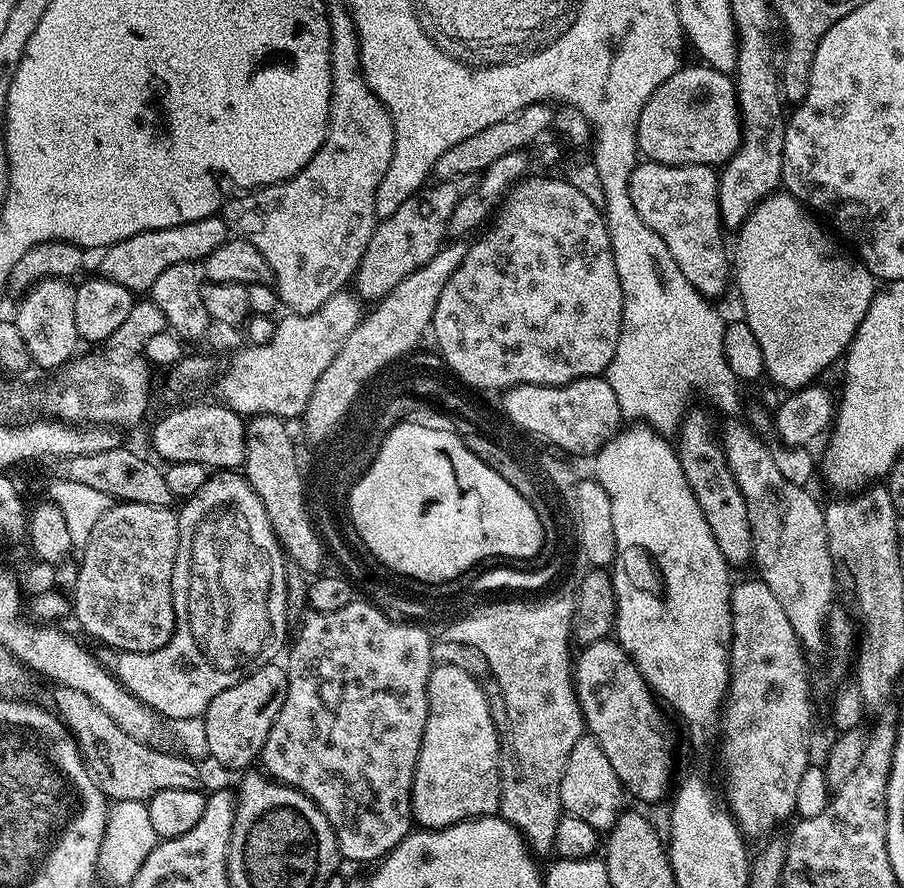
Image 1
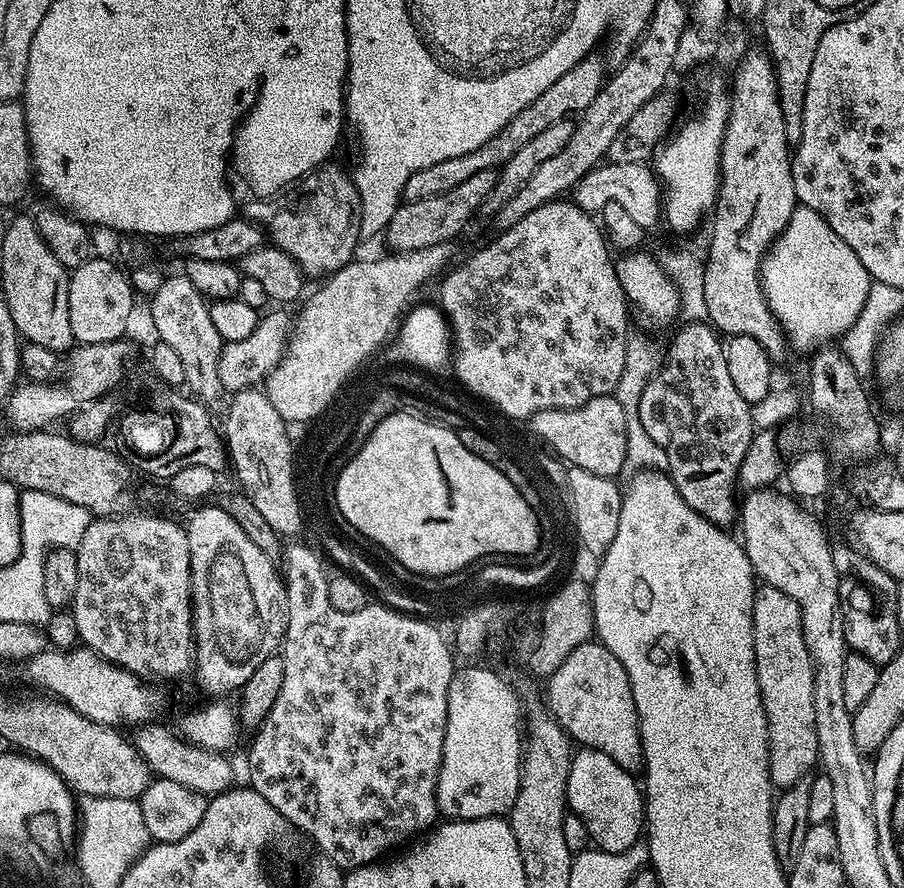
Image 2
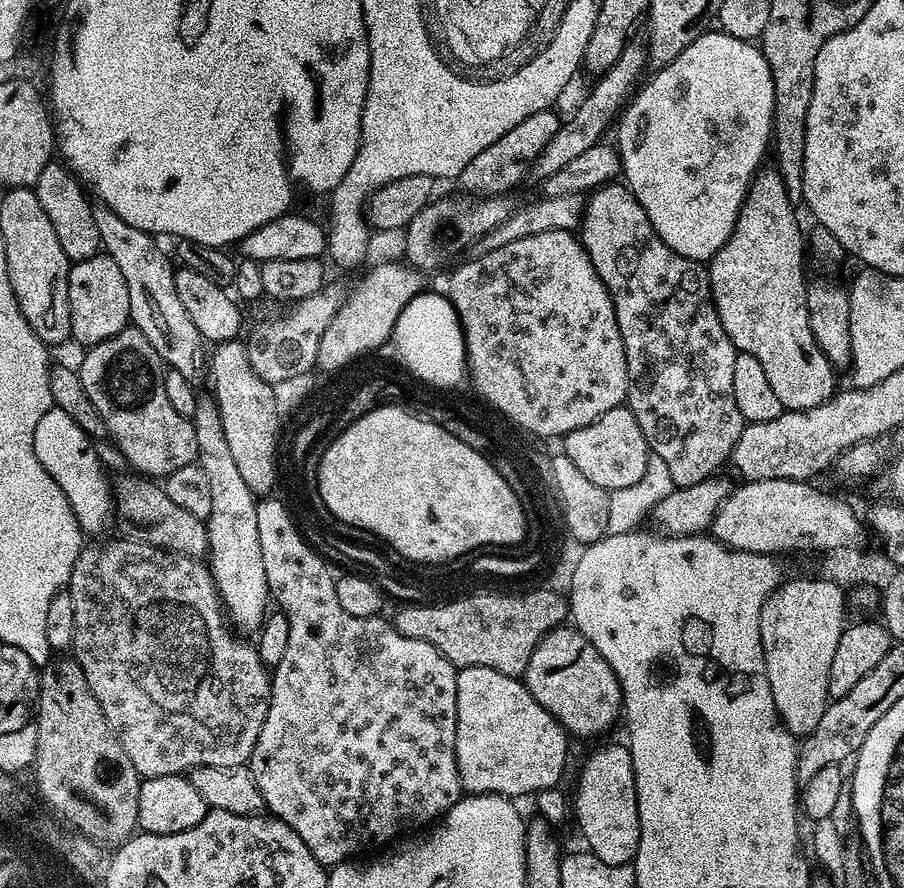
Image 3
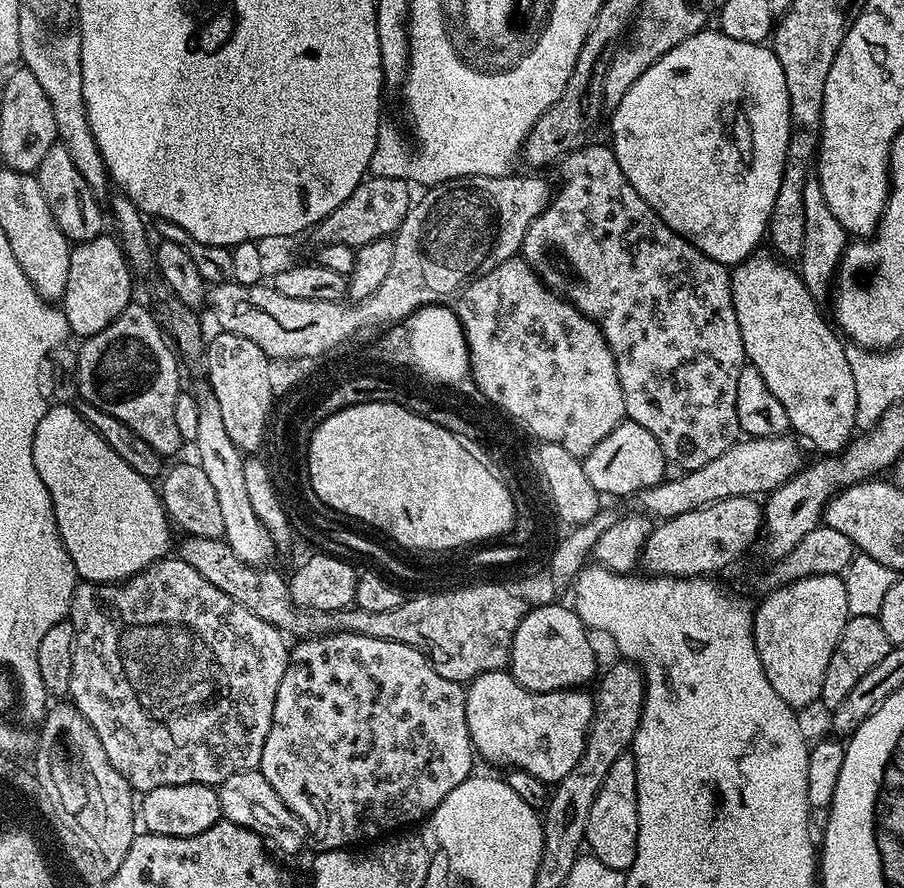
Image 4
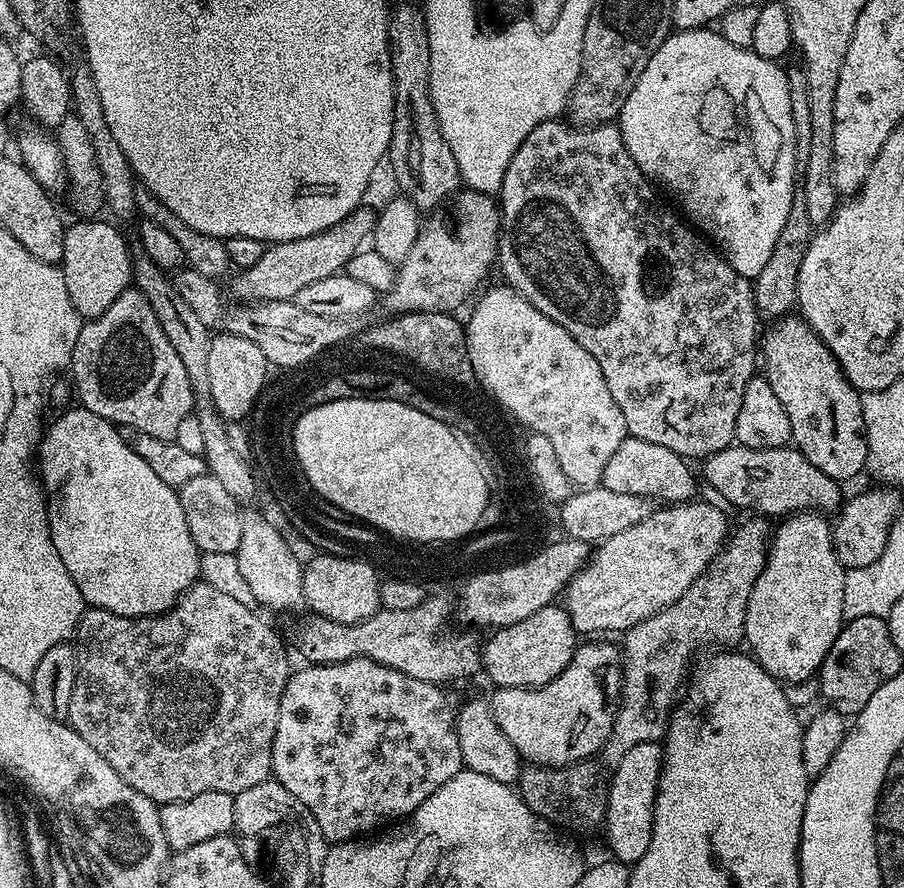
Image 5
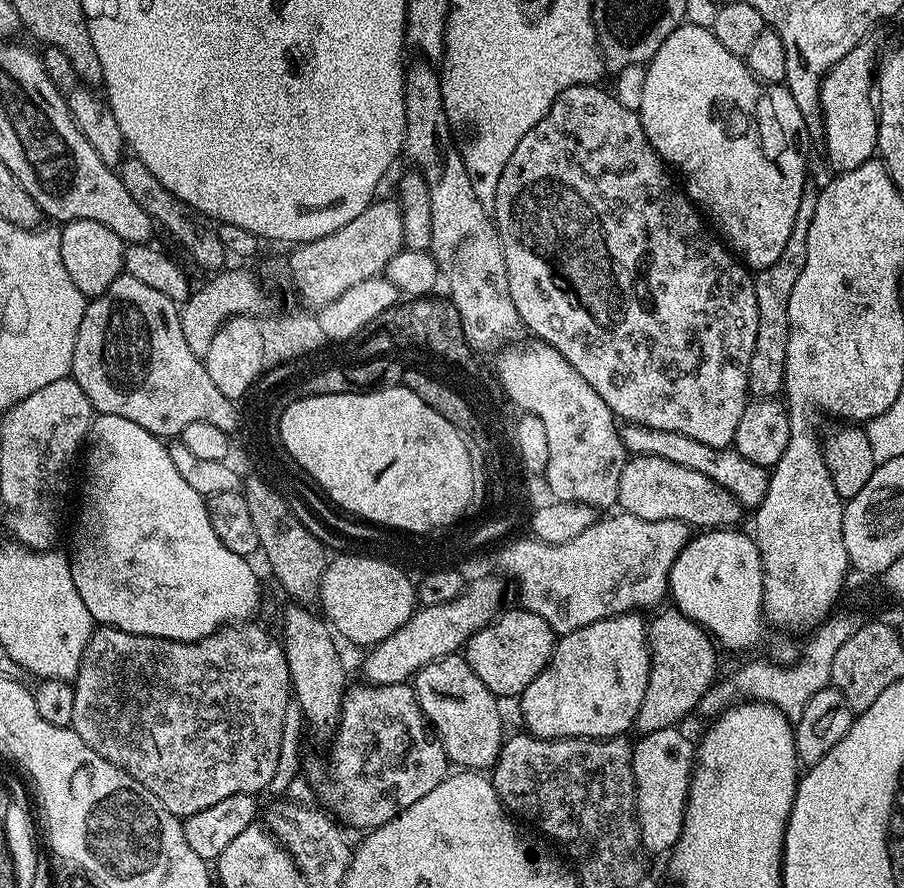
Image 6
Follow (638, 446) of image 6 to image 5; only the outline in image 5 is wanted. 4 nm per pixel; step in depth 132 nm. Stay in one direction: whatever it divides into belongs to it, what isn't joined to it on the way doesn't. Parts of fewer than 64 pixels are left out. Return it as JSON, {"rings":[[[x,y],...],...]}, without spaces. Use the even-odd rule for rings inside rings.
{"rings":[[[733,442],[718,454],[703,457],[704,480],[725,500],[725,505],[753,508],[764,518],[783,518],[794,512],[809,510],[821,514],[835,513],[841,507],[841,485],[822,474],[795,446],[783,448],[747,448]]]}

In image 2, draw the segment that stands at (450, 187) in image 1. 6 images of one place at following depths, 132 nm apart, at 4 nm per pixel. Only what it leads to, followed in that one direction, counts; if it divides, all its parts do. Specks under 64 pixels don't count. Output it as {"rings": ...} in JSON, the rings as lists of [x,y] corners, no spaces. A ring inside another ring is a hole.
{"rings":[[[482,170],[482,174],[474,174],[474,178],[466,178],[462,186],[454,186],[454,190],[446,194],[401,203],[394,218],[390,218],[386,229],[388,244],[392,247],[389,249],[396,252],[413,252],[455,241],[457,239],[455,236],[471,222],[472,215],[483,209],[486,198],[494,190],[496,177],[495,171]]]}

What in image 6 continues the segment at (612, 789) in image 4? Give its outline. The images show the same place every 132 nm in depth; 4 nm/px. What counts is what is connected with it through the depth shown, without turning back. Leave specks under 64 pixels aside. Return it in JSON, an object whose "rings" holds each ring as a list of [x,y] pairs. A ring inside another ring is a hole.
{"rings":[[[679,727],[663,728],[643,733],[632,745],[632,765],[634,766],[634,782],[636,783],[636,821],[640,827],[640,841],[645,853],[671,853],[678,842],[684,825],[684,811],[688,805],[688,787],[692,781],[692,769],[696,758],[693,741],[688,741],[680,733]]]}

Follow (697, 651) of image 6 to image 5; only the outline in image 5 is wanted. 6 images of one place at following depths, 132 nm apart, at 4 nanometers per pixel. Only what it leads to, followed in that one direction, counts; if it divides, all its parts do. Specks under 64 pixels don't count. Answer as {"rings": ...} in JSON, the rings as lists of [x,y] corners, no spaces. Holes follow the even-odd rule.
{"rings":[[[764,518],[752,519],[756,520],[748,520],[737,528],[735,525],[719,554],[694,581],[690,590],[682,594],[682,598],[667,604],[650,618],[638,622],[623,633],[624,677],[620,683],[616,717],[602,749],[603,763],[609,769],[616,768],[633,746],[641,742],[663,741],[664,735],[668,733],[672,710],[681,699],[682,689],[689,679],[693,667],[692,655],[703,644],[732,646],[735,640],[743,641],[750,590],[768,560],[770,543],[769,521]]]}

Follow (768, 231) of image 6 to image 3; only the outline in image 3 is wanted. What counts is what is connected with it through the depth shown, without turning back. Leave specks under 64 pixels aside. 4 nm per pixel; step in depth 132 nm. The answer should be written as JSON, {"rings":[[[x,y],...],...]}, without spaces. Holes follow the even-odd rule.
{"rings":[[[722,30],[712,31],[705,31],[704,35],[699,36],[694,42],[690,42],[690,46],[686,46],[686,50],[682,50],[682,54],[678,54],[678,58],[671,60],[663,68],[653,71],[651,73],[652,81],[648,85],[645,83],[628,100],[614,128],[614,133],[616,132],[614,147],[620,154],[623,183],[634,194],[634,198],[640,203],[642,210],[646,210],[646,218],[650,218],[650,226],[658,234],[658,238],[662,238],[662,242],[666,242],[666,246],[670,246],[670,250],[682,254],[682,258],[701,262],[711,260],[714,254],[718,254],[718,250],[722,250],[722,246],[726,246],[726,242],[738,222],[738,214],[741,206],[744,205],[748,188],[752,185],[752,179],[755,178],[757,172],[761,171],[762,165],[765,163],[765,161],[763,162],[764,155],[769,155],[772,143],[772,119],[774,118],[774,78],[770,74],[770,66],[766,62],[763,51],[755,43],[739,40]]]}

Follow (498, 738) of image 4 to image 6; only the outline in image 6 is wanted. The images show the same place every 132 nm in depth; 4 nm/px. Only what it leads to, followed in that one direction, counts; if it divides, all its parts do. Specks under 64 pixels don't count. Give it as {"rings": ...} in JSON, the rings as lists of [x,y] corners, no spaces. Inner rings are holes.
{"rings":[[[639,611],[624,612],[621,616],[611,616],[598,622],[590,622],[590,626],[582,626],[573,632],[565,632],[556,641],[556,648],[552,657],[548,659],[548,665],[526,686],[526,690],[518,697],[520,703],[520,716],[529,733],[540,736],[543,740],[565,740],[571,736],[584,736],[587,740],[604,740],[607,736],[624,736],[627,728],[631,729],[636,722],[636,715],[642,706],[642,698],[646,698],[646,682],[650,678],[650,652],[648,651],[648,624],[643,620]]]}

